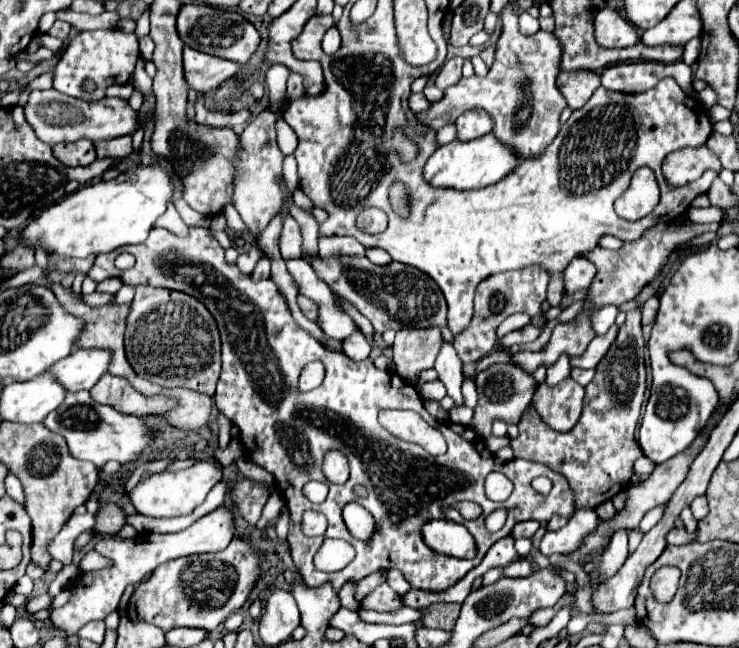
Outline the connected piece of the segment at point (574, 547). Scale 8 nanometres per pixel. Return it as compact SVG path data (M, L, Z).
M594 509L576 511L574 519L570 519L568 525L544 535L544 539L540 541L540 553L542 555L552 555L552 553L568 555L568 553L578 551L578 547L582 545L582 539L586 539L586 535L590 535L590 531L598 527L598 523L600 519Z

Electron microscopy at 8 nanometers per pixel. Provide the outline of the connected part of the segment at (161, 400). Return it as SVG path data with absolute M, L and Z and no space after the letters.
M110 373L102 375L102 379L90 389L90 395L96 403L110 405L116 411L122 411L128 415L138 415L138 417L164 413L176 405L172 399L166 399L160 395L144 397L124 377L114 377Z

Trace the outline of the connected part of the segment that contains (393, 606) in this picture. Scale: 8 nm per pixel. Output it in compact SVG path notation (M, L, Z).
M382 583L360 603L360 607L384 613L384 611L398 611L404 607L404 603L402 603L402 597L388 587L388 583Z

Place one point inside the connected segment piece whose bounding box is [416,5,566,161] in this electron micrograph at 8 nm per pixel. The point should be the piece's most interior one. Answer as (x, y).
(520, 94)

